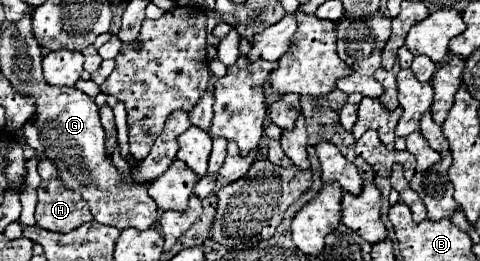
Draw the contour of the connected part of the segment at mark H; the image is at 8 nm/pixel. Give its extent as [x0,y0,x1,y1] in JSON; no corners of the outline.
[36,178,94,232]

